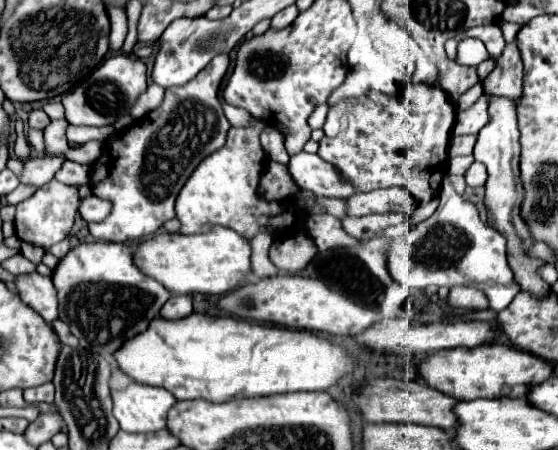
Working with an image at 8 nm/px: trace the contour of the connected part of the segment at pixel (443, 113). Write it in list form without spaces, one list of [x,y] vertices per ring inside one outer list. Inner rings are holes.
[[[406,84],[402,88],[402,94],[398,96],[382,99],[382,95],[374,88],[368,95],[345,98],[346,100],[342,101],[346,102],[344,126],[336,138],[326,138],[326,142],[320,142],[320,158],[336,166],[358,192],[400,186],[418,200],[420,196],[416,192],[416,186],[426,186],[426,190],[430,188],[430,198],[426,198],[426,202],[430,202],[438,196],[442,178],[448,170],[446,150],[450,144],[450,132],[456,110],[450,104],[448,96],[444,96],[444,92],[438,86]]]

